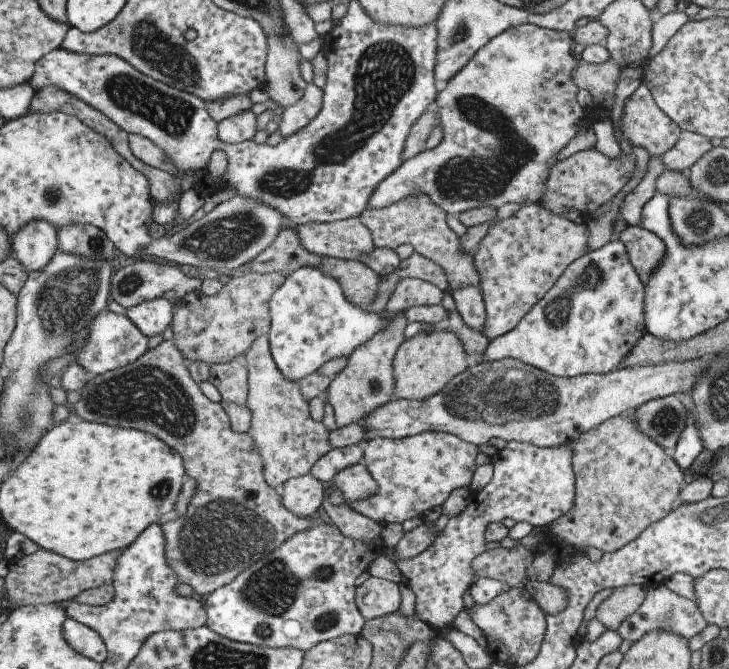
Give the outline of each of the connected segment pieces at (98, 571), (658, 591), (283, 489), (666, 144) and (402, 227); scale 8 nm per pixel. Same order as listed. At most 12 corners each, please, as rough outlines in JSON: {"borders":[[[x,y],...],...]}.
{"borders":[[[37,549],[9,561],[17,607],[112,584],[121,551],[72,561]],[[664,584],[615,630],[635,642],[652,630],[688,640],[707,625],[697,605]],[[309,474],[285,480],[282,505],[305,518],[323,500],[323,486]],[[640,83],[623,104],[620,129],[649,157],[675,144],[680,128]],[[423,193],[358,219],[375,248],[411,244],[449,289],[475,287],[472,255]]]}

